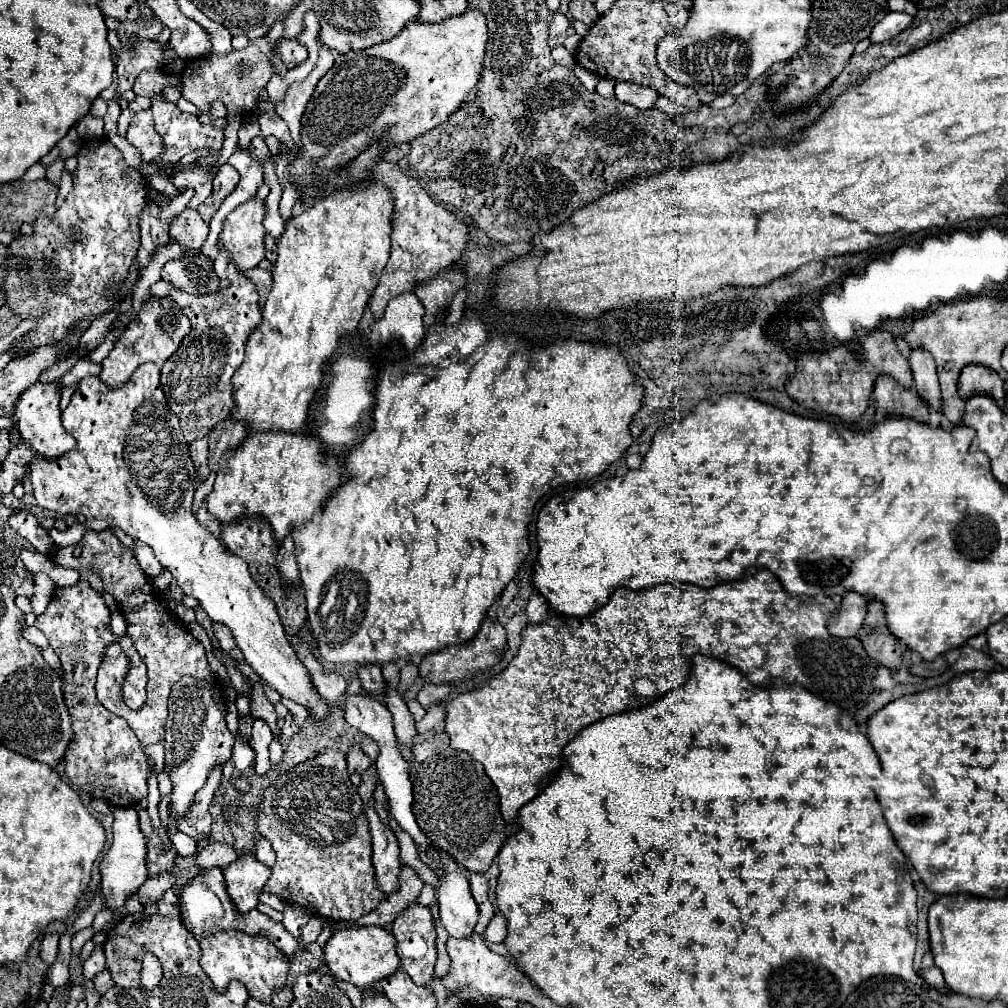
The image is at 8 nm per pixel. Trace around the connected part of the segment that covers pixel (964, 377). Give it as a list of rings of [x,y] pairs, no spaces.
[[[970,364],[960,374],[958,394],[964,400],[974,394],[986,394],[996,400],[998,408],[1002,408],[1004,406],[1004,380],[988,366]]]

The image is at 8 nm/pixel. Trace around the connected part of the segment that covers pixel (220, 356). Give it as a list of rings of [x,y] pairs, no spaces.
[[[237,268],[235,282],[218,293],[192,296],[164,280],[158,280],[150,290],[156,296],[170,296],[184,308],[184,314],[192,322],[190,334],[184,338],[176,354],[172,354],[172,358],[168,358],[168,362],[162,366],[162,386],[168,406],[180,418],[184,440],[192,442],[194,438],[204,436],[208,428],[226,420],[234,406],[230,378],[242,364],[244,346],[250,332],[260,322],[258,292],[252,281]]]

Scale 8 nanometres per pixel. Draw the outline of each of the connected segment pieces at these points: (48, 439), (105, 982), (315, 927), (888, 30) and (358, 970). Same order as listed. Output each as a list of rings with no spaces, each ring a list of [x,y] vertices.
[[[58,380],[54,382],[36,382],[32,386],[28,386],[28,390],[24,390],[18,396],[18,404],[16,404],[16,416],[18,416],[18,430],[24,438],[24,442],[28,446],[32,446],[40,456],[46,458],[56,458],[62,456],[64,452],[72,450],[76,446],[72,434],[68,434],[62,426],[60,420],[60,390],[62,386],[58,384]]]
[[[106,968],[94,978],[94,986],[96,986],[96,990],[98,990],[100,994],[104,994],[104,992],[112,986],[112,978],[110,978],[110,972],[108,972]]]
[[[314,916],[304,928],[302,928],[302,938],[300,938],[300,948],[304,948],[308,942],[314,942],[316,938],[318,938],[318,934],[320,934],[320,930],[322,930],[322,926],[324,926],[324,920],[320,918],[320,916]]]
[[[888,12],[874,28],[872,28],[872,34],[868,36],[872,44],[878,44],[878,42],[884,42],[888,38],[892,38],[894,34],[902,32],[904,28],[908,28],[912,22],[912,16],[910,14],[898,14],[898,12]]]
[[[348,926],[332,934],[330,942],[324,946],[324,958],[332,974],[356,984],[358,988],[372,986],[374,982],[388,978],[400,970],[400,958],[394,950],[394,934],[378,926]]]

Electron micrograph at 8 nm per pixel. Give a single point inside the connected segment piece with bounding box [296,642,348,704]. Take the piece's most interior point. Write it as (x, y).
(332, 686)

